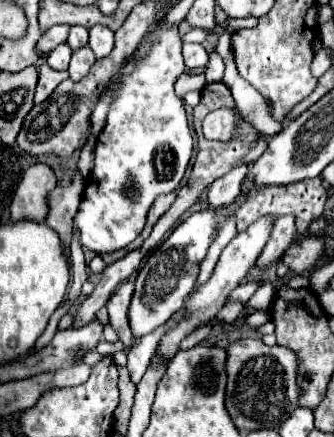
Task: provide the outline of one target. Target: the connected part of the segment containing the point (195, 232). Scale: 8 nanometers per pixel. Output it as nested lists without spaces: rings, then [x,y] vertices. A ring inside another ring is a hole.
[[[205,207],[193,215],[189,215],[161,245],[159,249],[145,261],[145,265],[139,271],[139,277],[135,281],[135,295],[129,307],[129,325],[135,333],[135,337],[143,337],[145,333],[151,333],[159,325],[167,323],[171,315],[179,311],[179,307],[185,303],[187,295],[195,287],[195,277],[199,273],[199,261],[207,255],[207,249],[217,233],[219,215],[223,215],[225,209],[211,209]]]

